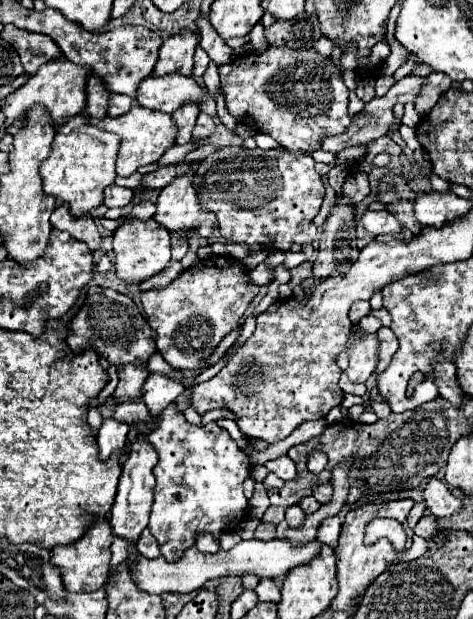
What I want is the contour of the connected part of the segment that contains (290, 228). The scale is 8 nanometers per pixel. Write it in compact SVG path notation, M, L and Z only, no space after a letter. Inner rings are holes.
M227 146L199 164L193 184L199 204L215 210L219 232L227 242L289 250L293 244L313 244L317 236L313 218L321 208L325 186L307 152Z

